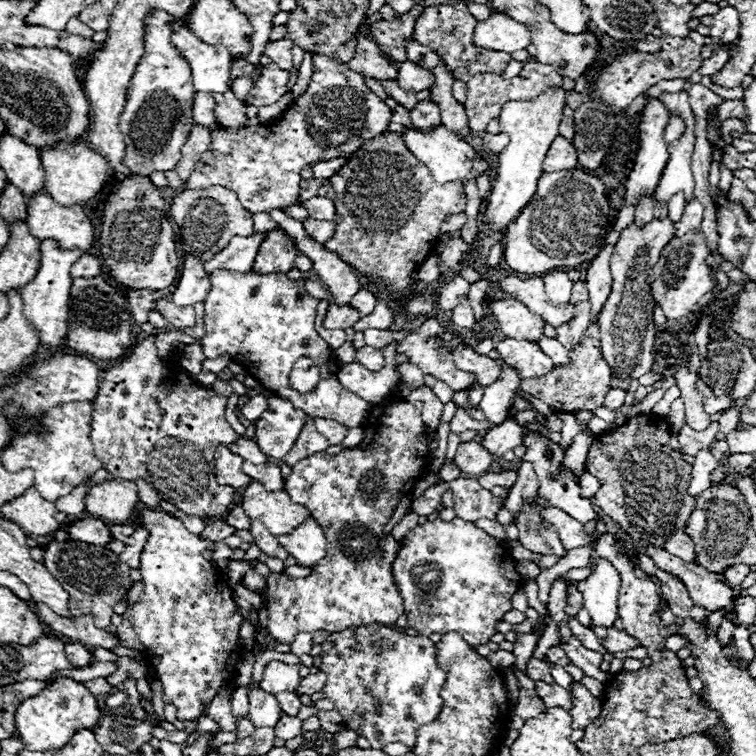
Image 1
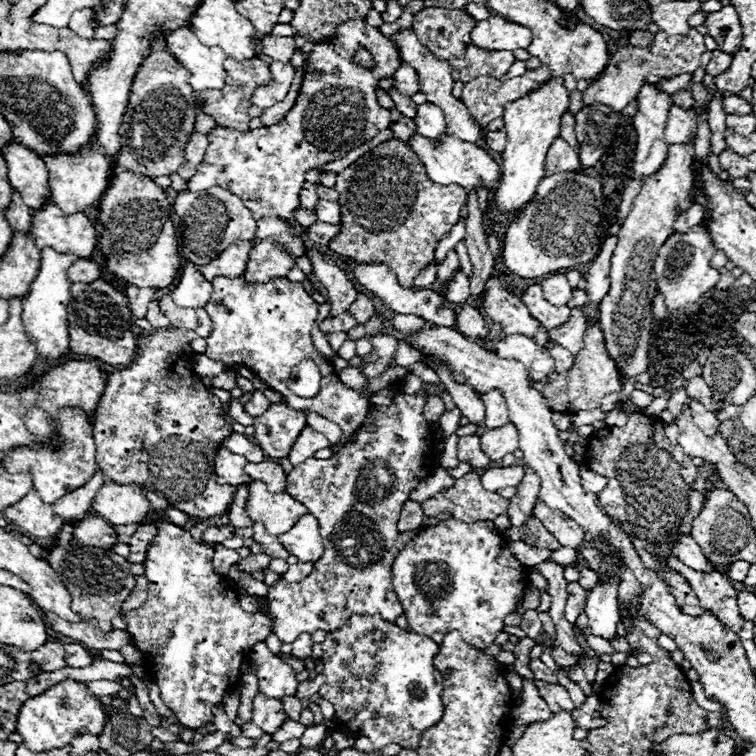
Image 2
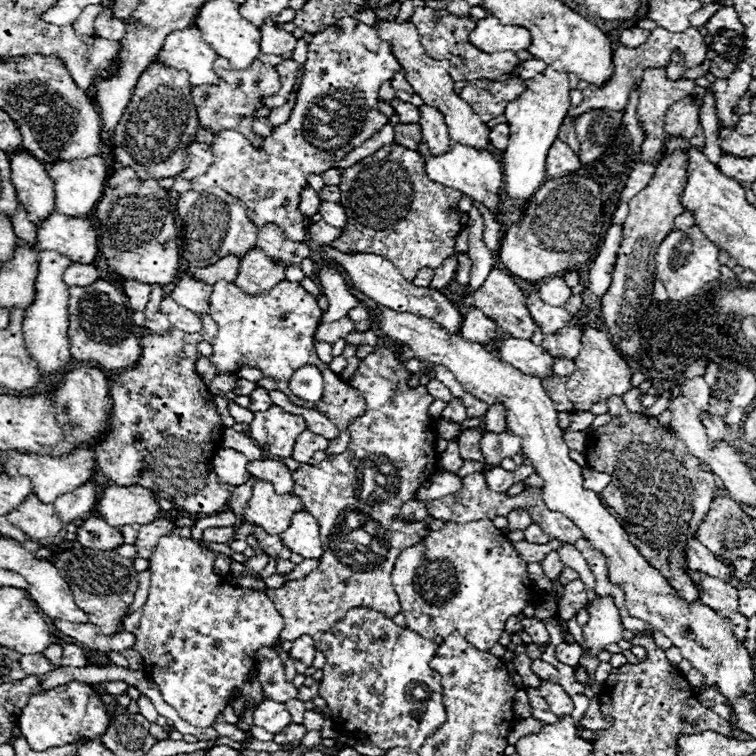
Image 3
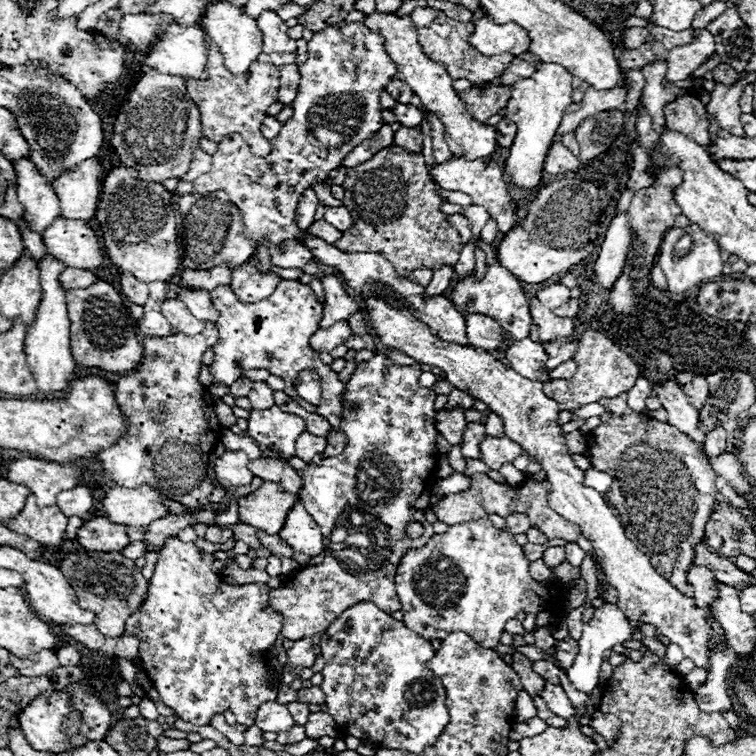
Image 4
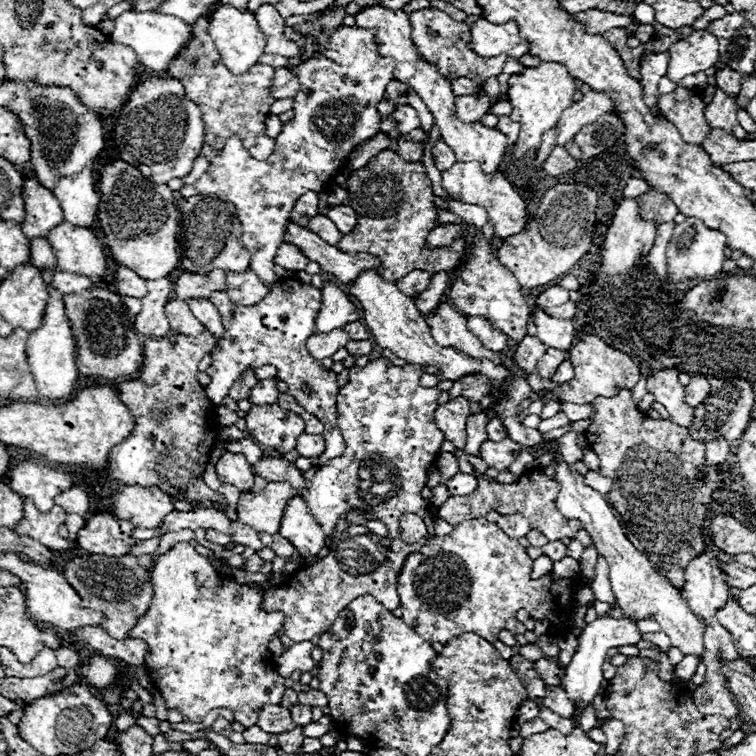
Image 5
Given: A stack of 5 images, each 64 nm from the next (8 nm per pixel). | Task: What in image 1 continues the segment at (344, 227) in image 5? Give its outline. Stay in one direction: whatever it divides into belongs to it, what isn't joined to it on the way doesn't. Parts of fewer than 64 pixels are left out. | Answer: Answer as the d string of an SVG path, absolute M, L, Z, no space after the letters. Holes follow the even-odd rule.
M316 196L316 198L310 198L308 202L304 202L302 204L308 212L310 212L310 216L312 218L316 218L316 220L334 220L336 218L336 206L334 206L334 202L332 200L328 200L328 198L320 198L320 196Z

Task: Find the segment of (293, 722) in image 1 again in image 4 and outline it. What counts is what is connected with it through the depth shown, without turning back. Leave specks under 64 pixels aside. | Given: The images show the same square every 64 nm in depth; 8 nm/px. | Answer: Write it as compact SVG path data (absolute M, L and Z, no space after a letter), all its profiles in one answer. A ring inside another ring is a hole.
M294 726L294 730L288 730L286 734L278 734L278 738L276 738L276 742L278 744L296 744L296 742L302 742L306 738L306 734L304 734L304 726Z

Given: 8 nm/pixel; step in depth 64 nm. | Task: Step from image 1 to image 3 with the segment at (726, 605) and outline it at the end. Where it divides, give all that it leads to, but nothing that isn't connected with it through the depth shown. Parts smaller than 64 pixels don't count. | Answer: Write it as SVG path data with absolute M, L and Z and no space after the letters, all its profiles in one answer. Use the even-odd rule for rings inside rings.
M688 570L688 576L694 582L698 580L702 582L700 584L702 604L716 610L718 616L728 626L732 626L732 634L738 638L738 642L744 642L748 632L748 618L738 610L738 590L730 582L722 582L720 578L710 578L708 574L696 574L694 570L692 572Z

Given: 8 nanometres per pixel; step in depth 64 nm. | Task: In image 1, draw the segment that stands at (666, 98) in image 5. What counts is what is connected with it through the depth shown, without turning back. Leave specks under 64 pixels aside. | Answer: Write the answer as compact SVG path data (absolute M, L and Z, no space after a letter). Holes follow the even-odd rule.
M672 114L670 116L670 122L666 124L666 130L664 130L664 140L666 142L674 142L678 140L682 134L684 134L684 120L678 116L678 114Z

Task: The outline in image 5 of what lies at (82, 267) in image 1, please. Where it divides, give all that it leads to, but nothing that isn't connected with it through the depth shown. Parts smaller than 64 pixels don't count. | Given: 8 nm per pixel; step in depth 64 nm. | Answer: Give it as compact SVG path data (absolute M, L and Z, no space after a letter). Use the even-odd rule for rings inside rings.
M56 272L52 276L52 282L50 286L54 290L58 290L62 296L66 294L76 294L76 292L82 292L82 290L88 290L90 288L90 280L88 278L82 278L78 274L70 274L70 272Z

